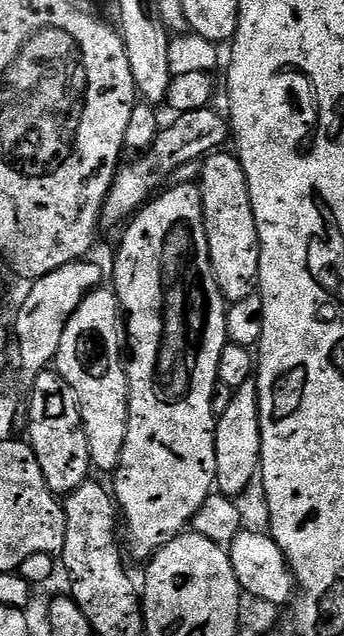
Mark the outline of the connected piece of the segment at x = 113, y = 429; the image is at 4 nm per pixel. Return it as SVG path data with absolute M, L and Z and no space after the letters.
M100 286L95 289L94 292L90 292L80 305L77 306L77 310L69 318L68 325L65 326L65 332L61 337L60 350L56 354L53 361L54 371L61 374L61 378L65 378L65 382L69 382L69 386L73 386L73 394L77 394L77 402L79 403L79 409L81 410L81 418L83 419L83 429L87 435L87 441L89 442L89 454L91 455L92 469L98 470L99 468L107 474L114 473L121 462L121 450L125 446L125 434L127 433L127 369L125 367L125 356L119 353L119 340L121 344L121 309L119 307L119 299L115 297L114 291L110 287Z

